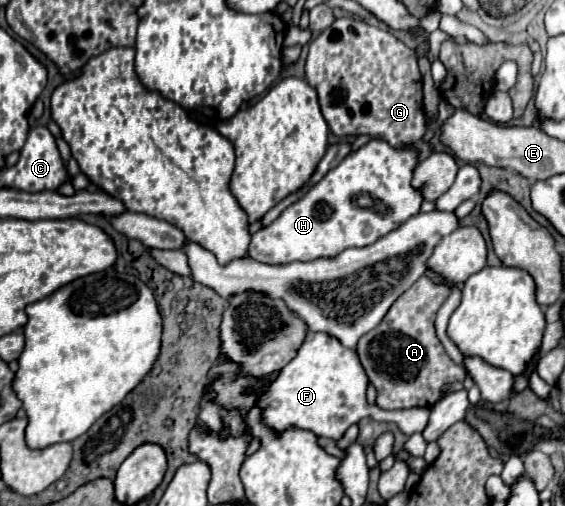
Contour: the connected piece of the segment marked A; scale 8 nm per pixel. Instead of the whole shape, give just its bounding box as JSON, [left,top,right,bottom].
[357,275,465,411]

